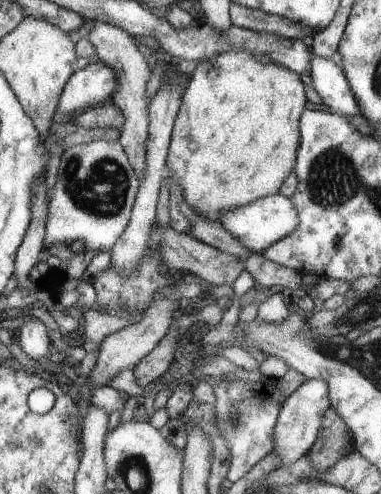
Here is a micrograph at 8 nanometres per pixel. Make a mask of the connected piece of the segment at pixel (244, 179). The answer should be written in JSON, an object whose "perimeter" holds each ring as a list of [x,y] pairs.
{"perimeter":[[[230,49],[230,51],[224,51],[224,53],[220,53],[212,59],[198,61],[197,67],[190,76],[190,81],[183,92],[182,104],[174,123],[169,153],[166,159],[168,174],[176,179],[178,185],[182,185],[184,202],[188,203],[196,213],[206,215],[212,221],[218,221],[222,213],[230,212],[232,209],[249,205],[252,201],[278,193],[278,189],[281,189],[281,186],[285,184],[286,177],[293,173],[297,164],[297,152],[301,144],[300,120],[302,113],[304,113],[304,107],[306,107],[304,85],[293,70],[282,65],[275,65],[273,62],[262,64],[260,59],[257,60],[255,56],[255,54],[248,53],[246,49]]]}

